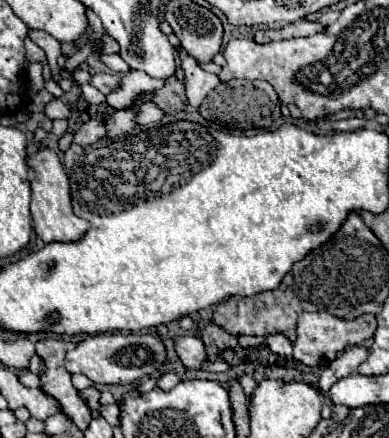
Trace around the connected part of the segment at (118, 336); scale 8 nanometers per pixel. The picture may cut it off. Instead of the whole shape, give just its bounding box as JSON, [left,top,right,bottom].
[65,333,165,383]

